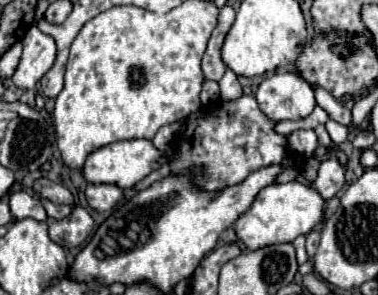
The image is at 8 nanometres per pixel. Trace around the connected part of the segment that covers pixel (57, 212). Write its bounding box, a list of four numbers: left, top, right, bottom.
[41,200,73,218]

